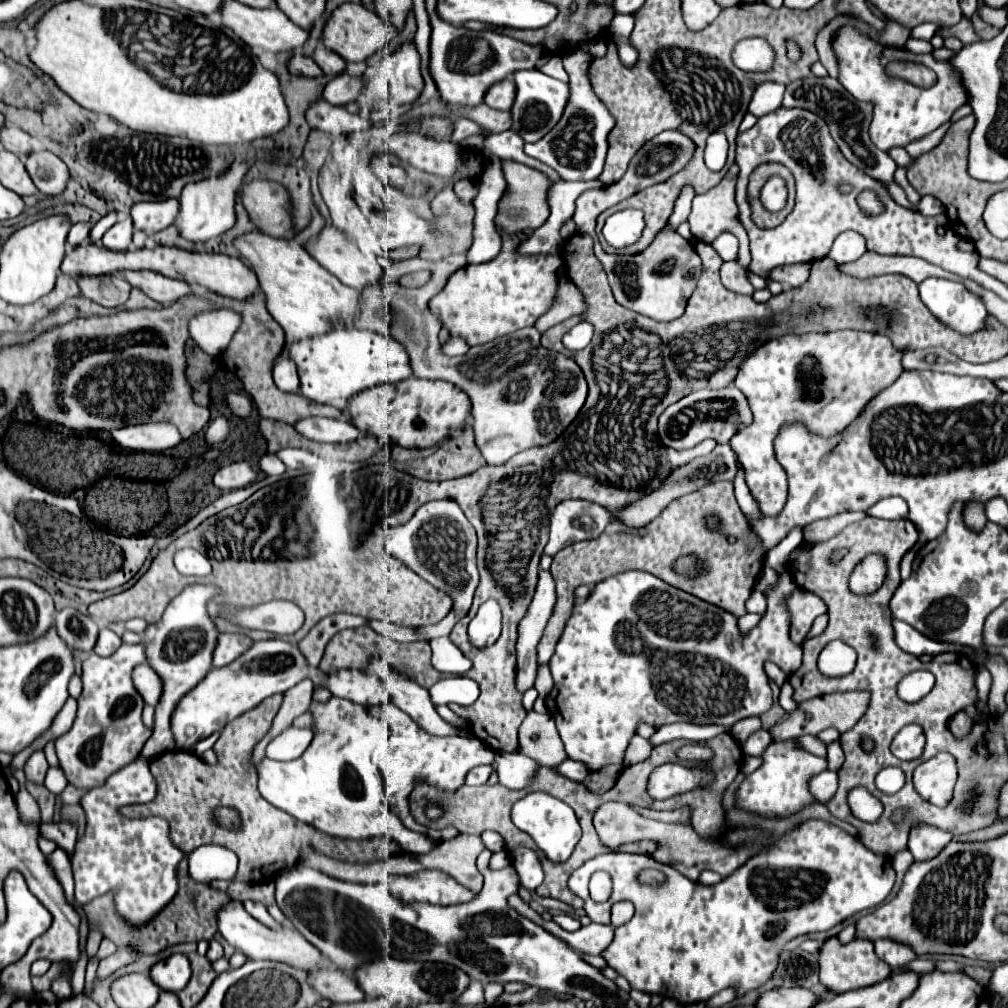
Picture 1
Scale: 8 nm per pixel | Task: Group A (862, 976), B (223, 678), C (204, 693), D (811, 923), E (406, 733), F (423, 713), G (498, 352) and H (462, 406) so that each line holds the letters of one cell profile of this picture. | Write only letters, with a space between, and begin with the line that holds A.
A
B C
D
E
F
G
H

